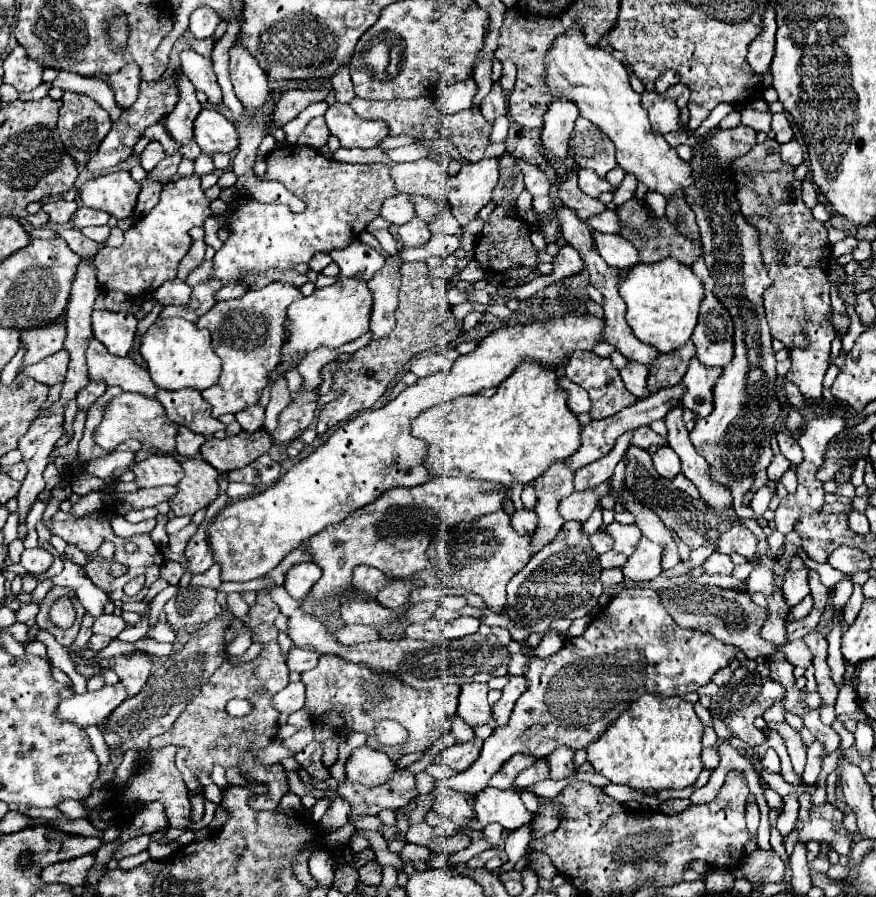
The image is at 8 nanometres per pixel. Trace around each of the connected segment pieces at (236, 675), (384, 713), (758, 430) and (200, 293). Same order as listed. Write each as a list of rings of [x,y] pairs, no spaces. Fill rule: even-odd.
[[[269,589],[257,591],[257,601],[253,607],[249,607],[247,617],[243,619],[243,625],[251,631],[251,639],[255,643],[263,645],[261,653],[249,663],[231,663],[231,657],[225,649],[235,639],[237,633],[233,627],[225,629],[225,641],[221,645],[221,649],[225,653],[225,661],[219,665],[219,669],[213,673],[213,677],[209,677],[209,681],[203,683],[199,695],[193,697],[193,701],[189,701],[189,705],[181,711],[181,715],[177,717],[173,727],[167,733],[163,733],[151,741],[153,747],[165,747],[165,745],[187,747],[189,753],[185,757],[185,767],[193,773],[195,779],[199,779],[201,771],[211,775],[215,765],[221,765],[223,769],[237,767],[241,771],[241,775],[245,775],[253,781],[265,783],[269,787],[267,807],[273,807],[273,809],[277,809],[279,799],[289,791],[287,771],[283,769],[281,763],[273,763],[273,765],[259,763],[257,753],[263,747],[267,747],[277,735],[279,711],[273,709],[271,697],[273,697],[273,693],[281,691],[289,683],[289,669],[285,665],[285,657],[279,651],[277,629],[273,625],[277,615],[279,615],[279,605],[271,599]],[[259,685],[267,687],[269,693],[257,695],[255,691]],[[231,699],[247,699],[253,705],[253,711],[249,715],[232,717],[226,710],[227,703]]]
[[[321,655],[315,669],[301,673],[301,681],[307,689],[307,703],[305,709],[309,715],[315,717],[315,721],[321,721],[325,725],[331,725],[337,731],[351,731],[351,733],[365,733],[369,747],[381,749],[389,755],[391,761],[401,759],[405,753],[411,751],[423,751],[429,749],[435,739],[443,733],[443,723],[439,723],[427,705],[429,691],[419,691],[403,681],[397,681],[391,673],[369,669],[367,665],[357,665],[351,661],[345,661],[337,655]],[[381,719],[393,719],[403,723],[403,727],[409,731],[407,743],[403,743],[399,749],[383,747],[375,739],[375,725]]]
[[[737,125],[733,129],[715,129],[707,133],[699,143],[695,143],[693,157],[689,161],[691,165],[691,175],[693,175],[693,185],[685,189],[685,199],[689,207],[693,209],[697,217],[697,227],[701,233],[701,245],[705,251],[705,265],[711,271],[711,277],[715,279],[715,295],[721,299],[721,303],[729,309],[733,323],[735,323],[735,337],[733,337],[733,361],[725,365],[717,387],[713,389],[713,413],[709,417],[703,417],[695,423],[695,429],[691,431],[691,443],[697,449],[699,455],[703,455],[711,467],[711,477],[725,487],[731,487],[731,483],[753,477],[759,469],[765,469],[773,457],[771,451],[771,433],[775,429],[775,423],[781,415],[781,403],[775,395],[775,381],[777,381],[777,371],[775,371],[775,351],[771,349],[771,335],[769,327],[765,321],[765,309],[763,309],[763,293],[771,285],[769,273],[765,269],[765,263],[761,261],[761,249],[757,245],[757,227],[749,225],[745,221],[745,215],[741,213],[741,205],[735,197],[737,185],[727,177],[731,173],[731,159],[743,157],[749,153],[749,149],[757,143],[755,141],[757,131],[745,125]]]
[[[285,145],[281,149],[271,151],[267,157],[267,173],[263,179],[275,179],[283,183],[291,193],[301,193],[301,201],[305,201],[307,209],[305,213],[291,213],[287,207],[275,207],[275,205],[263,205],[249,197],[247,193],[241,193],[237,197],[237,215],[231,221],[231,237],[223,243],[223,247],[215,253],[213,263],[213,279],[209,283],[201,283],[193,287],[191,299],[183,307],[163,307],[159,317],[183,317],[191,323],[195,323],[203,313],[207,313],[215,305],[215,291],[223,285],[227,285],[233,279],[241,279],[239,271],[267,271],[269,267],[279,267],[279,269],[293,269],[295,263],[309,263],[309,259],[315,253],[329,253],[333,249],[343,249],[355,235],[359,235],[377,215],[387,197],[393,197],[397,191],[393,187],[393,181],[389,177],[389,167],[385,165],[351,165],[351,163],[339,163],[333,159],[323,157],[319,151],[309,149],[309,147],[299,147],[299,145]]]

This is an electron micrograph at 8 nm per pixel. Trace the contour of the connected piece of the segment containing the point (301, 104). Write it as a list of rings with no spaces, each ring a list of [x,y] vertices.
[[[309,89],[285,91],[281,95],[281,101],[277,101],[277,109],[273,109],[273,121],[277,119],[277,125],[273,125],[273,131],[281,129],[285,123],[295,119],[311,103],[323,101],[327,97],[327,93],[329,91],[323,91],[323,89],[317,89],[317,91],[309,91]]]

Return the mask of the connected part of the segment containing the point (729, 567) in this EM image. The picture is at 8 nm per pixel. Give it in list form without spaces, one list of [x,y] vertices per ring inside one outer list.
[[[715,551],[715,553],[705,561],[703,569],[705,569],[705,573],[709,573],[709,575],[715,575],[715,573],[731,575],[731,571],[733,571],[733,561],[729,559],[729,555],[723,555],[723,553],[717,553],[717,551]]]

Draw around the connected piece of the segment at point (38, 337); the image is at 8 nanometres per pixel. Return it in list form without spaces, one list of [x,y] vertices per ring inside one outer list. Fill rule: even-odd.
[[[53,321],[49,325],[37,327],[37,329],[27,329],[21,333],[21,343],[25,345],[25,357],[23,363],[19,367],[19,373],[25,365],[29,363],[37,363],[41,359],[45,359],[47,355],[53,355],[57,351],[63,349],[63,341],[65,341],[65,321]]]

